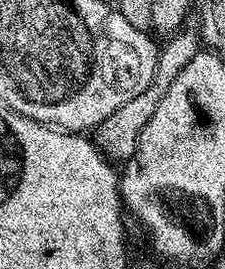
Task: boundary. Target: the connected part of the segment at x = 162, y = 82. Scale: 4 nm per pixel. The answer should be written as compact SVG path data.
M189 28L167 37L165 42L166 47L163 45L158 51L158 67L154 73L154 83L148 88L144 88L144 92L140 92L140 96L132 96L132 100L128 100L128 104L116 108L116 112L112 112L112 116L108 116L108 120L101 122L93 131L92 138L98 149L115 163L125 163L133 156L136 152L136 144L140 140L140 132L144 132L144 124L148 124L148 120L152 120L152 115L156 113L160 100L164 100L164 92L168 92L168 88L172 88L172 80L176 80L176 76L180 76L180 72L184 72L188 60L192 60L192 56L196 56L204 46L199 31L197 29L189 30Z

